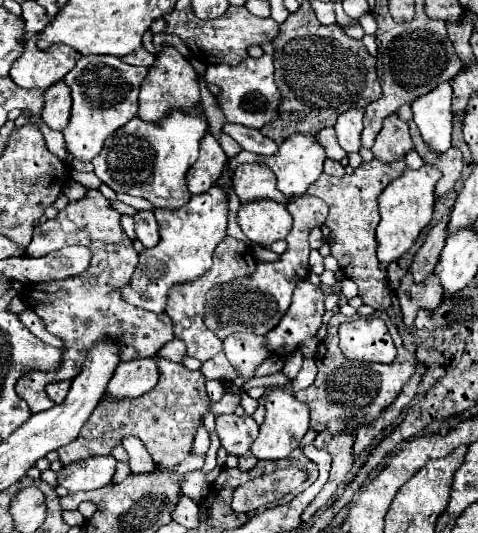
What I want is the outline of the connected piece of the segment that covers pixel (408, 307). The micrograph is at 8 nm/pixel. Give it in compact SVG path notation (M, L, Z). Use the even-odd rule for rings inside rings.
M406 273L402 277L402 283L398 287L398 299L404 315L404 325L412 327L414 317L420 309L436 309L438 303L442 303L444 289L438 279L438 275L432 273L432 277L426 277L422 283L414 283L412 275Z

